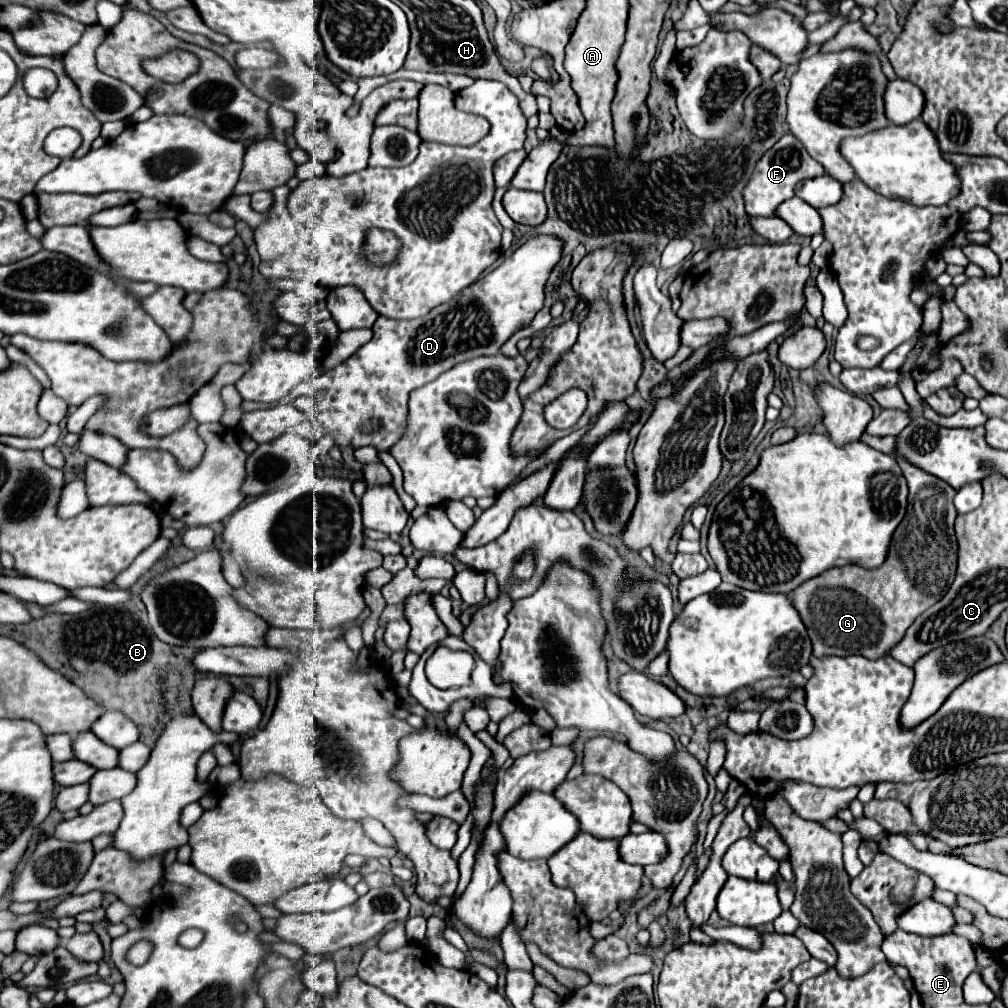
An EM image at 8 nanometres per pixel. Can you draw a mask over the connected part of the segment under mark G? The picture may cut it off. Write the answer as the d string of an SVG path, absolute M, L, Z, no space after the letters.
M899 462L899 466L909 486L907 514L891 538L891 546L885 562L873 570L861 566L829 568L823 574L803 582L801 586L797 586L787 594L787 598L791 598L791 604L803 618L815 656L861 654L869 660L883 658L885 654L891 652L893 646L897 646L903 640L905 630L915 622L915 618L921 616L935 602L939 602L947 594L951 582L955 580L955 570L957 570L957 538L955 538L957 510L953 506L955 490L939 478L931 478L915 466L907 466L907 462Z

